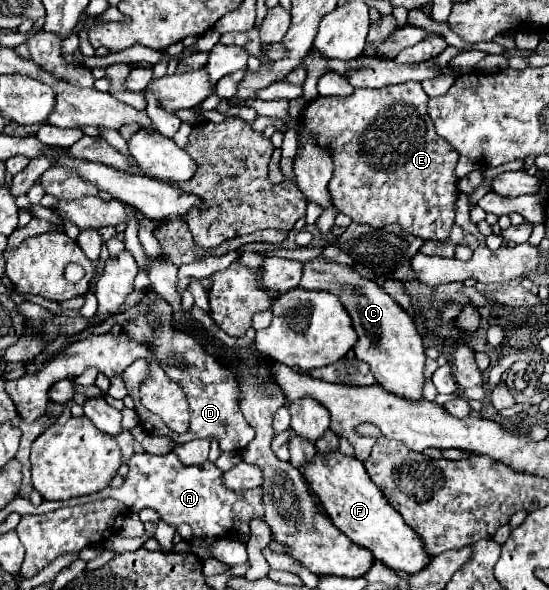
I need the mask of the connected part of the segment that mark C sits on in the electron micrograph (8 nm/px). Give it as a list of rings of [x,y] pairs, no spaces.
[[[314,258],[310,262],[304,262],[304,274],[302,274],[300,286],[304,290],[330,292],[340,298],[358,334],[358,340],[352,350],[358,360],[364,360],[370,364],[372,374],[376,376],[378,384],[384,390],[408,400],[422,398],[424,360],[426,360],[422,338],[416,330],[414,318],[406,310],[402,310],[400,304],[396,304],[378,282],[360,276],[354,266],[338,264],[326,258]]]

